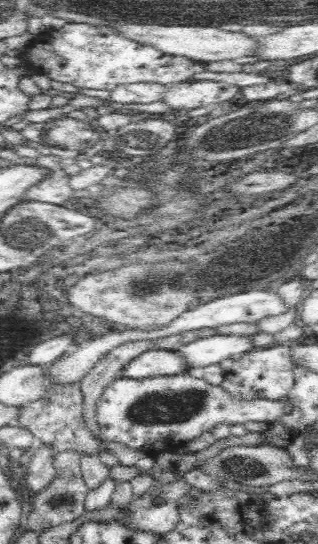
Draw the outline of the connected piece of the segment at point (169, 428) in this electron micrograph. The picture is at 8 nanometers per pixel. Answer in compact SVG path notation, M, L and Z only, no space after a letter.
M187 372L172 376L157 376L147 379L129 379L128 377L113 380L101 394L95 409L95 418L99 424L101 439L109 442L122 443L135 451L143 451L152 458L163 451L175 451L201 434L211 431L219 423L226 423L229 428L237 423L247 421L266 422L271 424L282 415L289 413L292 405L285 399L273 401L270 399L243 400L225 393L221 386L207 383L204 378L197 378Z

